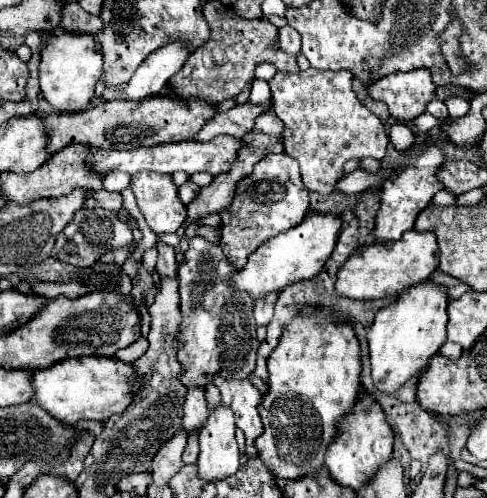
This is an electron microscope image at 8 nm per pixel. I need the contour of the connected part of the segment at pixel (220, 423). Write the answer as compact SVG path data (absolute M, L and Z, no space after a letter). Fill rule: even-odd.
M220 402L206 418L200 430L198 476L202 480L220 480L232 476L240 466L240 452L234 438L236 422L230 406Z

